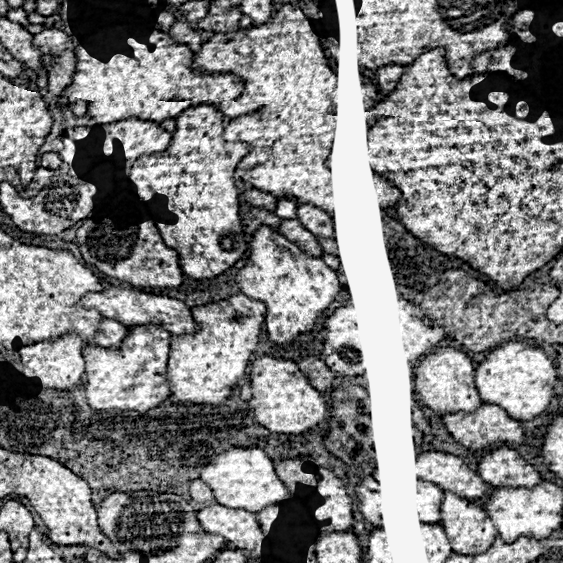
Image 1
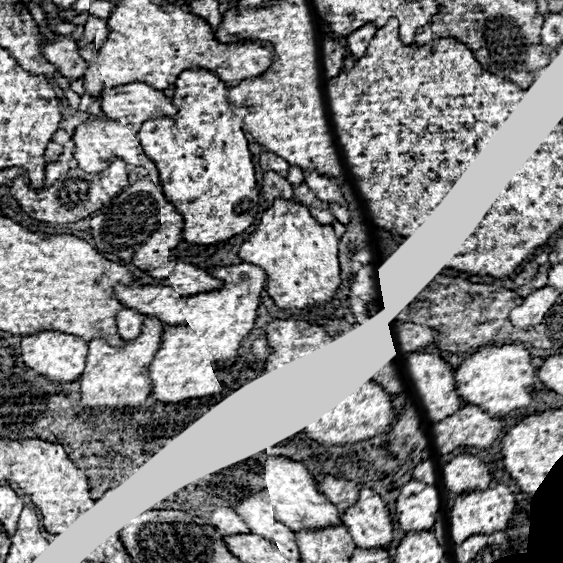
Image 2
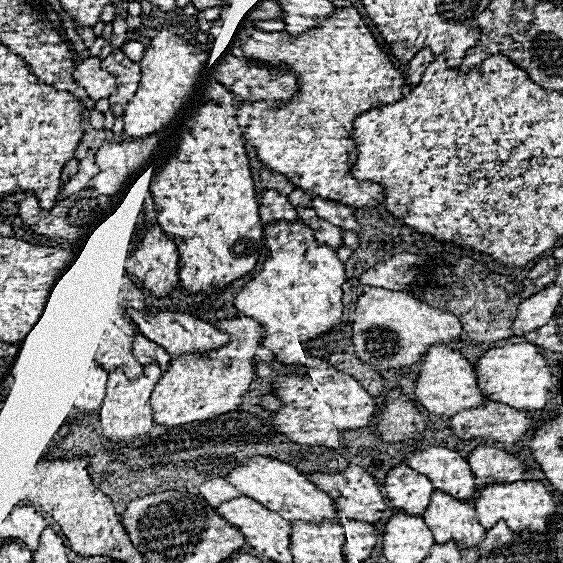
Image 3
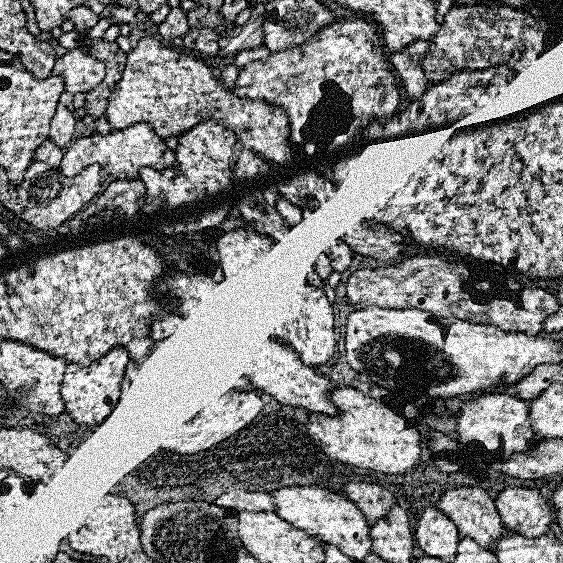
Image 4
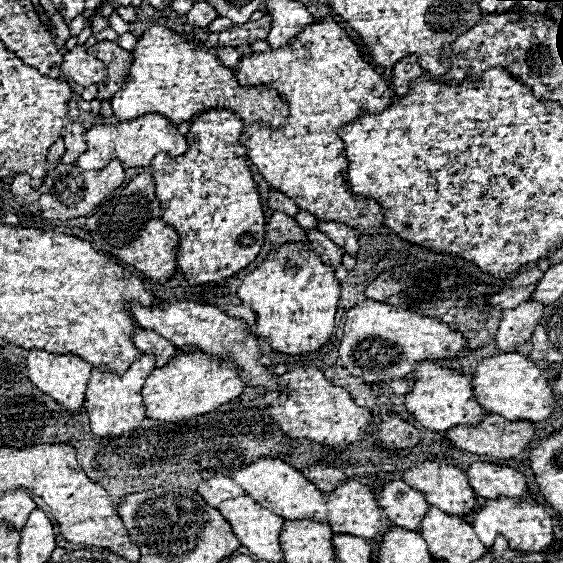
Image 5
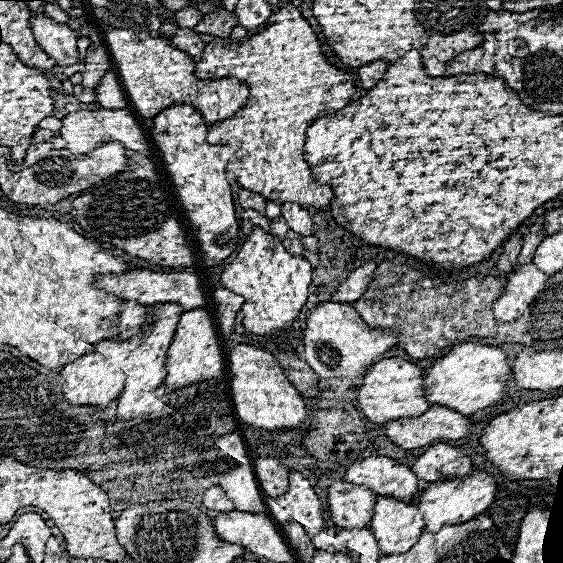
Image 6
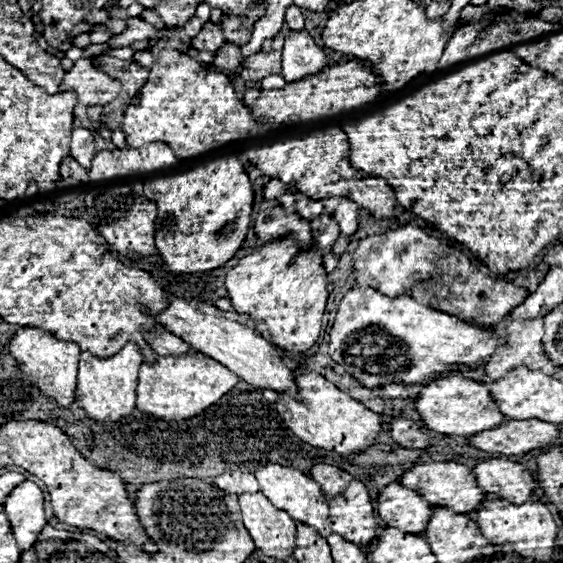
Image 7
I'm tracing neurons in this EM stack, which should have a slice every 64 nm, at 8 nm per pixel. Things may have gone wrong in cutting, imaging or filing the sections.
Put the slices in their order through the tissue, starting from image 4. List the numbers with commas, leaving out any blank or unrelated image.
4, 7, 5, 3, 2, 6, 1

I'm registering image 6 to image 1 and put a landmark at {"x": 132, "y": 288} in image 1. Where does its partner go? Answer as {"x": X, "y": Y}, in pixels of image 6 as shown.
{"x": 152, "y": 266}

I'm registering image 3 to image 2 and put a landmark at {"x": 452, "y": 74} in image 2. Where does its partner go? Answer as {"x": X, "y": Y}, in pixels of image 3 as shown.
{"x": 503, "y": 94}

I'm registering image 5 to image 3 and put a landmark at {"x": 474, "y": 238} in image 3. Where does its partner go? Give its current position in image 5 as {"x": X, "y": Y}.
{"x": 461, "y": 249}

